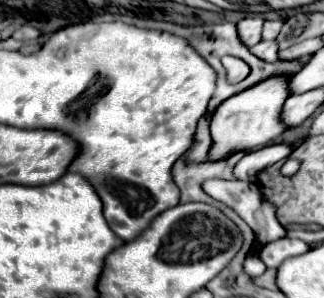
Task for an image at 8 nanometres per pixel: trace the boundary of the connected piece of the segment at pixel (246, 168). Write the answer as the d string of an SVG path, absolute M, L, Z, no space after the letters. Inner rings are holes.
M265 145L261 149L249 151L233 167L233 175L235 175L235 179L241 179L241 181L255 181L259 171L263 171L265 167L285 159L291 151L293 151L291 145Z

